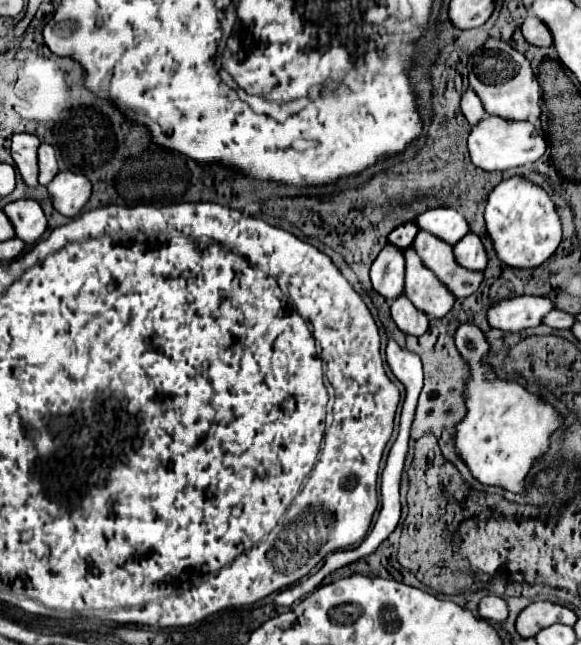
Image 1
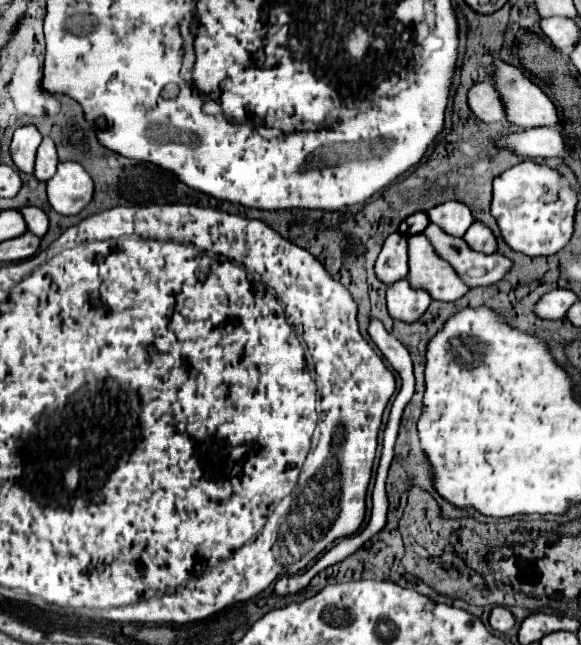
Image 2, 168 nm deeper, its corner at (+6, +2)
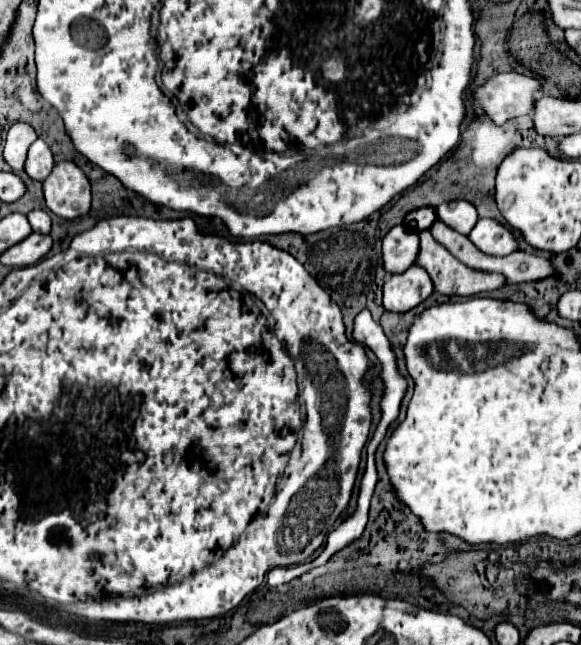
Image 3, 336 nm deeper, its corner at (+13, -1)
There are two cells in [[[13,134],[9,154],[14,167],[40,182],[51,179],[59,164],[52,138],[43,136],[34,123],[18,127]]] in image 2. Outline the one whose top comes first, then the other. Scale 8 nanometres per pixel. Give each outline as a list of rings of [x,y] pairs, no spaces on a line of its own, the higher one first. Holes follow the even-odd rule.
[[[35,124],[18,127],[14,131],[9,154],[14,161],[14,167],[22,173],[33,176],[35,167],[35,157],[38,146],[43,139],[43,134]]]
[[[43,136],[38,146],[33,176],[40,182],[47,182],[57,171],[59,157],[51,137]]]

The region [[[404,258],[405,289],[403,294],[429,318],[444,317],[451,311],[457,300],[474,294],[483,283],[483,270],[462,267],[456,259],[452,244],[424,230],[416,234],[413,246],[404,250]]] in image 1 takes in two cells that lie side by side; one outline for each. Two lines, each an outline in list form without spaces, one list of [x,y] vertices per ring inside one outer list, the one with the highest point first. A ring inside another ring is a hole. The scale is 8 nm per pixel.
[[[420,230],[413,241],[413,247],[427,269],[434,272],[457,300],[469,297],[481,287],[484,271],[462,267],[456,259],[453,245],[447,241]]]
[[[415,247],[404,250],[404,295],[429,318],[442,318],[457,303],[457,298],[439,281],[431,269],[427,269]]]

